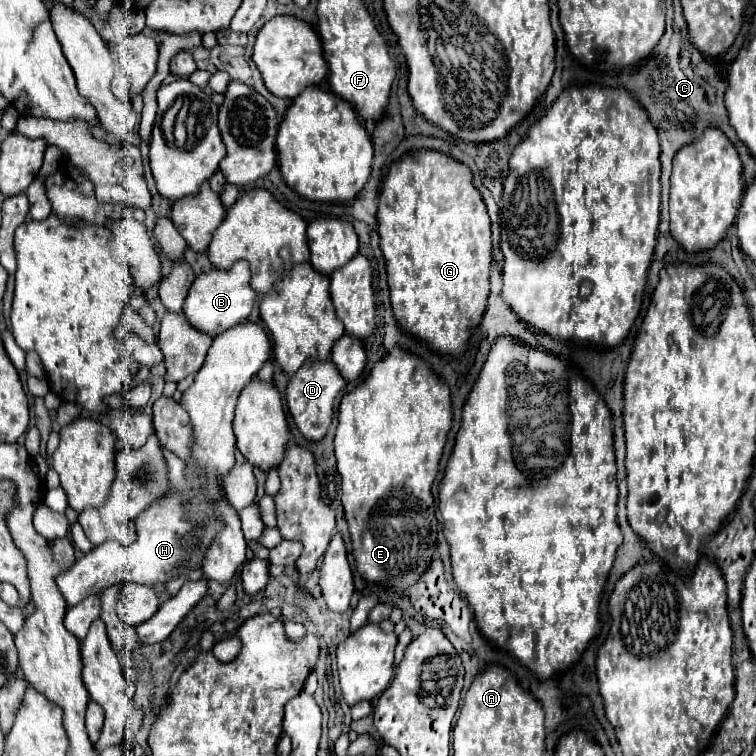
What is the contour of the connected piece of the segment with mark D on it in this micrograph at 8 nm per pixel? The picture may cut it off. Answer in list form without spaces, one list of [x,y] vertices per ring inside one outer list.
[[[325,360],[325,362],[307,362],[307,366],[301,366],[289,380],[287,384],[287,404],[289,404],[289,412],[299,428],[299,432],[311,440],[311,442],[319,442],[333,420],[333,406],[335,406],[335,398],[341,392],[341,388],[345,386],[345,380],[341,378],[341,374],[335,370],[335,364]]]

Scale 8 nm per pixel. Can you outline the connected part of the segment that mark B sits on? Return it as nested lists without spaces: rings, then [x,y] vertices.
[[[239,260],[229,270],[217,270],[215,268],[211,272],[199,274],[193,280],[189,294],[183,302],[183,314],[187,316],[187,320],[191,322],[193,328],[197,328],[199,332],[209,334],[209,336],[217,336],[223,330],[229,330],[231,326],[241,324],[249,316],[253,302],[255,302],[255,292],[249,286],[249,280],[251,280],[249,266],[243,260]]]

